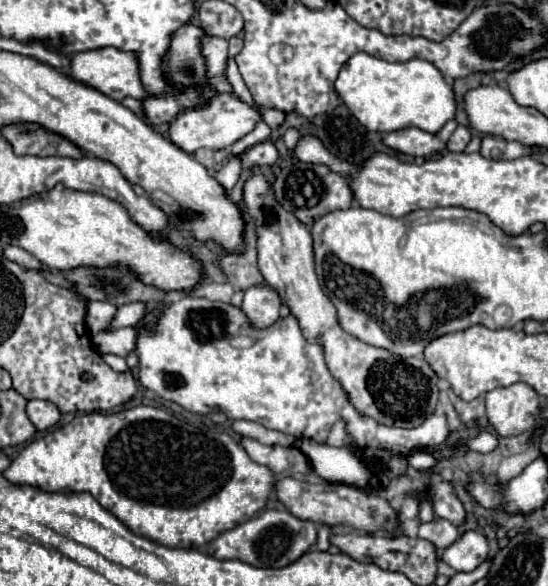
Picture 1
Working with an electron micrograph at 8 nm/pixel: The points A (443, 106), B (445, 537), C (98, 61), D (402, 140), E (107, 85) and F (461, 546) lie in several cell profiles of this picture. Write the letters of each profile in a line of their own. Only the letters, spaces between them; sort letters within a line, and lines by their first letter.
A
B
C E
D
F

